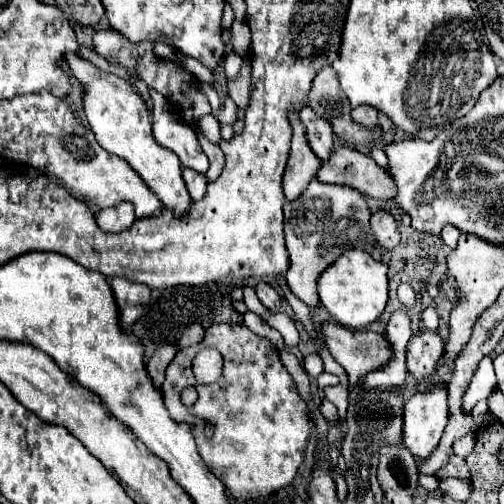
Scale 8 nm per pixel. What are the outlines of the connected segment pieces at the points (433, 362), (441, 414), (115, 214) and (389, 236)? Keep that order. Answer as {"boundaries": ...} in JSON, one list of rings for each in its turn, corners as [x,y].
{"boundaries":[[[[419,330],[407,344],[407,370],[415,380],[427,380],[437,372],[437,364],[443,358],[443,340],[439,334]]],[[[435,382],[429,392],[419,392],[405,404],[403,446],[417,460],[427,460],[435,452],[447,420],[447,386]]],[[[121,202],[119,206],[113,206],[109,210],[101,210],[97,214],[97,226],[103,232],[123,232],[129,230],[135,222],[135,212],[129,202]]],[[[377,212],[371,216],[371,230],[377,246],[385,252],[393,250],[399,244],[399,226],[389,212]]]]}

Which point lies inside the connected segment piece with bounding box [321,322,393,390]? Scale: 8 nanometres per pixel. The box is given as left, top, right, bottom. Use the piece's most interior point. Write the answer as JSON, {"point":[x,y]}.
{"point":[359,351]}

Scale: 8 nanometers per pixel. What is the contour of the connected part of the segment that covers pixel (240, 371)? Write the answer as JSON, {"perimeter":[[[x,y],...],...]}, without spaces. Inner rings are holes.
{"perimeter":[[[213,324],[205,330],[203,342],[183,348],[175,354],[175,358],[167,366],[165,374],[167,374],[167,378],[161,386],[161,394],[163,394],[163,402],[169,410],[169,414],[173,416],[175,422],[185,422],[185,424],[193,426],[193,436],[195,436],[199,456],[209,466],[209,470],[213,470],[213,474],[217,478],[221,478],[221,482],[227,486],[227,490],[237,500],[263,498],[263,496],[287,486],[295,478],[297,468],[301,466],[301,462],[305,458],[305,448],[309,444],[309,438],[311,438],[309,412],[307,412],[305,402],[299,398],[295,382],[289,376],[287,368],[283,366],[277,348],[267,338],[259,338],[245,324]],[[207,346],[213,346],[223,354],[223,374],[213,384],[197,384],[197,380],[193,378],[191,362],[193,362],[195,354]],[[187,386],[195,386],[199,392],[199,398],[191,408],[183,406],[183,402],[181,402],[181,390]],[[207,424],[211,424],[215,428],[211,438],[205,438],[205,434],[203,434]]]}

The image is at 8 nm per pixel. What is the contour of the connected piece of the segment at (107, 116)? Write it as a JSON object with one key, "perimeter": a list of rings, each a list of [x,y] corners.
{"perimeter":[[[77,52],[65,54],[65,60],[69,64],[71,76],[83,86],[83,110],[97,142],[101,142],[107,152],[127,160],[129,166],[143,178],[143,182],[155,192],[165,208],[173,210],[175,216],[185,214],[193,200],[189,198],[189,192],[185,190],[185,182],[181,178],[181,162],[177,162],[173,152],[163,150],[155,142],[151,132],[151,116],[143,98],[129,82],[115,74],[99,70],[91,62],[83,60]]]}

